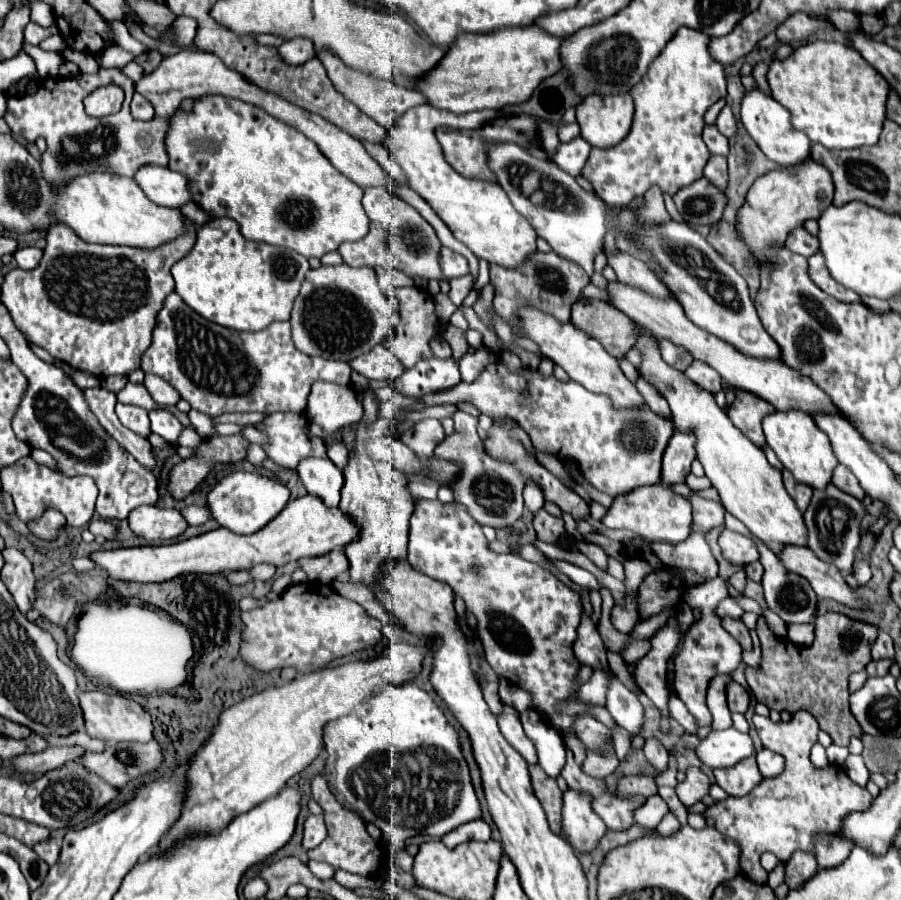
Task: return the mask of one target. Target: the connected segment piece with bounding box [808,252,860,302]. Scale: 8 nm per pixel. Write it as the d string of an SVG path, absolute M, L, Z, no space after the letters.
M820 252L814 254L814 256L810 256L810 258L808 258L808 264L810 264L810 268L808 268L810 278L812 278L824 292L828 292L830 296L834 296L834 298L838 298L838 300L842 300L842 302L858 302L858 300L860 300L860 296L858 296L856 292L850 292L848 288L842 288L842 284L838 284L838 282L830 276L830 272L826 272L826 260L822 260L822 254L820 254Z

